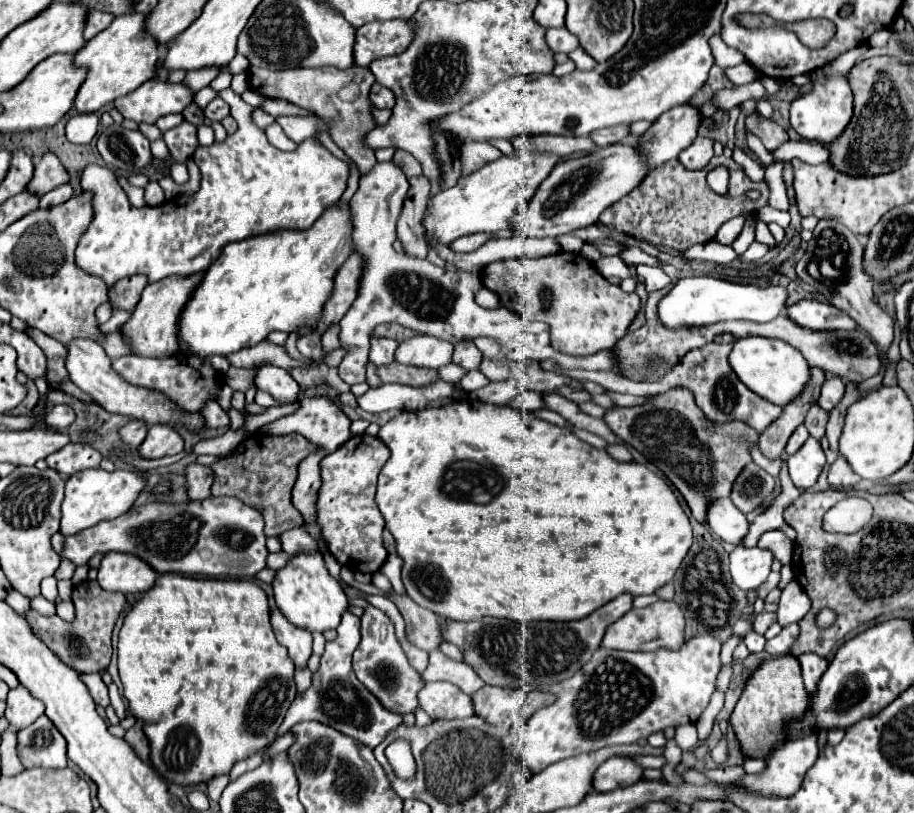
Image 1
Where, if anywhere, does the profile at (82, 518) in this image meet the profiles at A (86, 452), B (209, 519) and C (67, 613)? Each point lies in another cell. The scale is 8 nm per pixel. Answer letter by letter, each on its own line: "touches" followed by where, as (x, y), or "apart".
A: touches (83, 470)
B: touches (99, 522)
C: apart

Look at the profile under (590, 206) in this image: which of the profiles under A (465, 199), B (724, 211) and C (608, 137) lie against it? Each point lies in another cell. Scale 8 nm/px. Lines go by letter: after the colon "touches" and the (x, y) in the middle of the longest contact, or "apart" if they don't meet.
A: touches (533, 194)
B: touches (623, 196)
C: touches (609, 145)

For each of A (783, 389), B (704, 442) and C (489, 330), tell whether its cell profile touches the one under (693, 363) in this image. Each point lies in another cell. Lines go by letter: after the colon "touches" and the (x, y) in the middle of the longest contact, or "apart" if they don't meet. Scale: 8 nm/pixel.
A: touches (745, 383)
B: touches (701, 408)
C: touches (577, 369)

